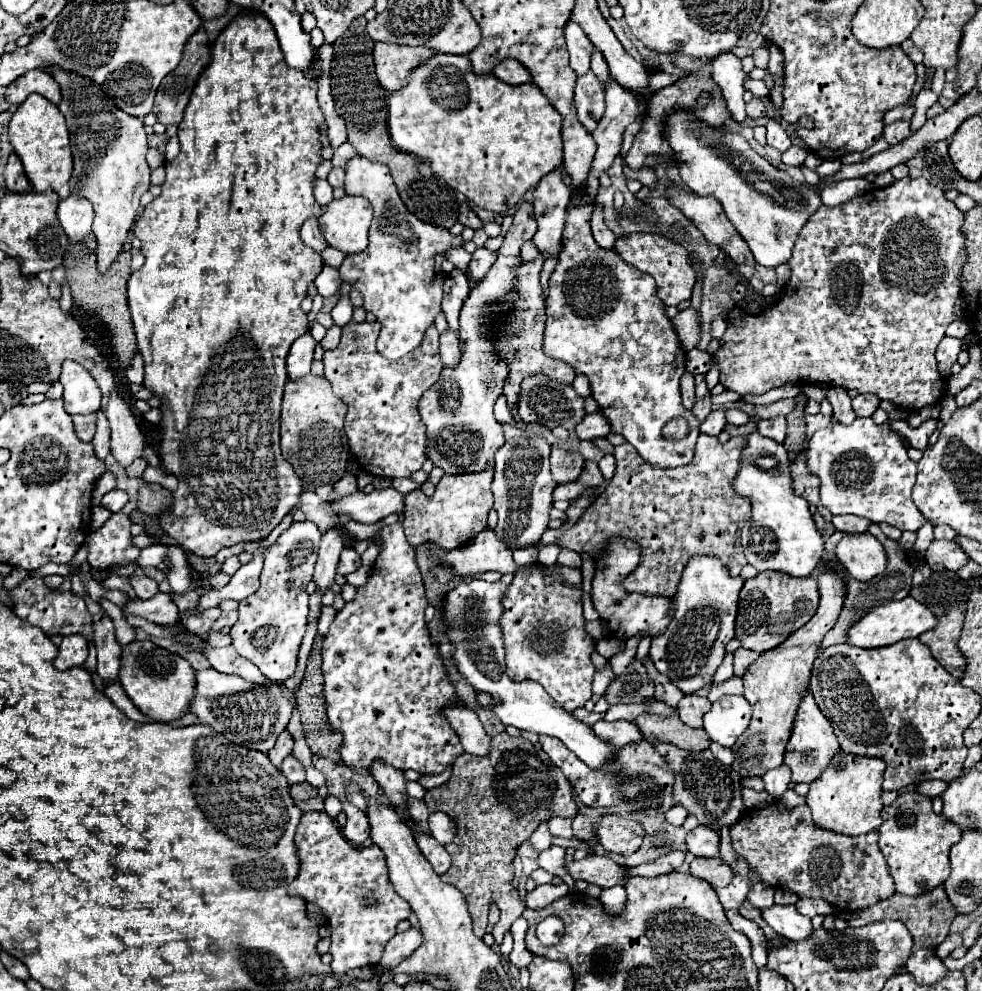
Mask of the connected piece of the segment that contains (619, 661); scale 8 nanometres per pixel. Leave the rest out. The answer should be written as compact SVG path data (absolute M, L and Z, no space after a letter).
M632 637L626 641L626 648L624 651L616 654L615 657L611 657L609 659L609 663L611 663L611 667L613 667L613 671L619 675L619 673L623 673L631 663L633 663L633 659L636 656L636 649L638 645L639 637Z

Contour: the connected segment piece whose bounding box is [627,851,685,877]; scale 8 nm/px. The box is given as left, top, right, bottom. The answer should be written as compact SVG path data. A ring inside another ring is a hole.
M671 851L655 861L637 865L637 867L629 867L627 869L627 877L657 877L657 875L665 875L671 871L677 871L677 867L683 863L685 853L683 851Z

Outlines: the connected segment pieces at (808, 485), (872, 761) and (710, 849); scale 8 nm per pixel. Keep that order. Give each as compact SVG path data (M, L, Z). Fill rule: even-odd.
M803 453L797 455L797 459L791 463L791 475L793 475L795 493L799 497L805 497L809 503L815 503L817 511L823 515L823 519L831 521L831 513L819 501L819 477L811 475L807 471L807 459L803 459Z
M843 751L835 753L835 759L827 769L811 783L807 793L807 805L813 811L813 821L821 829L829 829L843 835L863 835L867 831L881 827L881 783L883 783L885 763L877 757L847 755Z
M699 825L687 833L687 849L697 857L715 857L719 853L719 833L715 829Z

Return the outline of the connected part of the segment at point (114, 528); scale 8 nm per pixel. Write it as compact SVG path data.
M113 513L107 523L93 531L87 539L87 561L95 569L109 569L117 563L135 561L141 549L131 545L131 519L123 513Z

